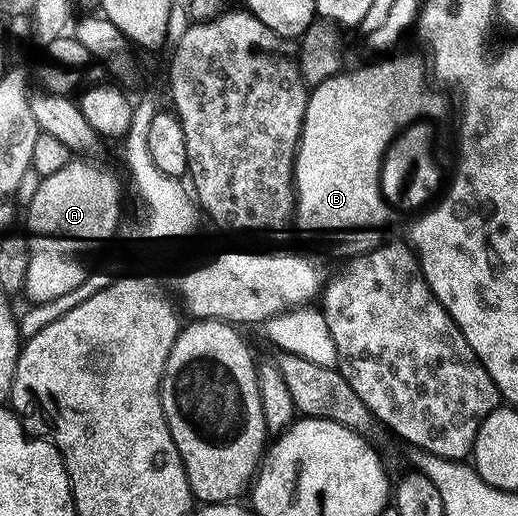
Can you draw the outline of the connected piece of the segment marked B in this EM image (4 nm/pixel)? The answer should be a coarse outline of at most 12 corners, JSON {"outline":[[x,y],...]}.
{"outline":[[388,55],[309,92],[295,228],[381,240],[385,142],[424,102],[425,62]]}

